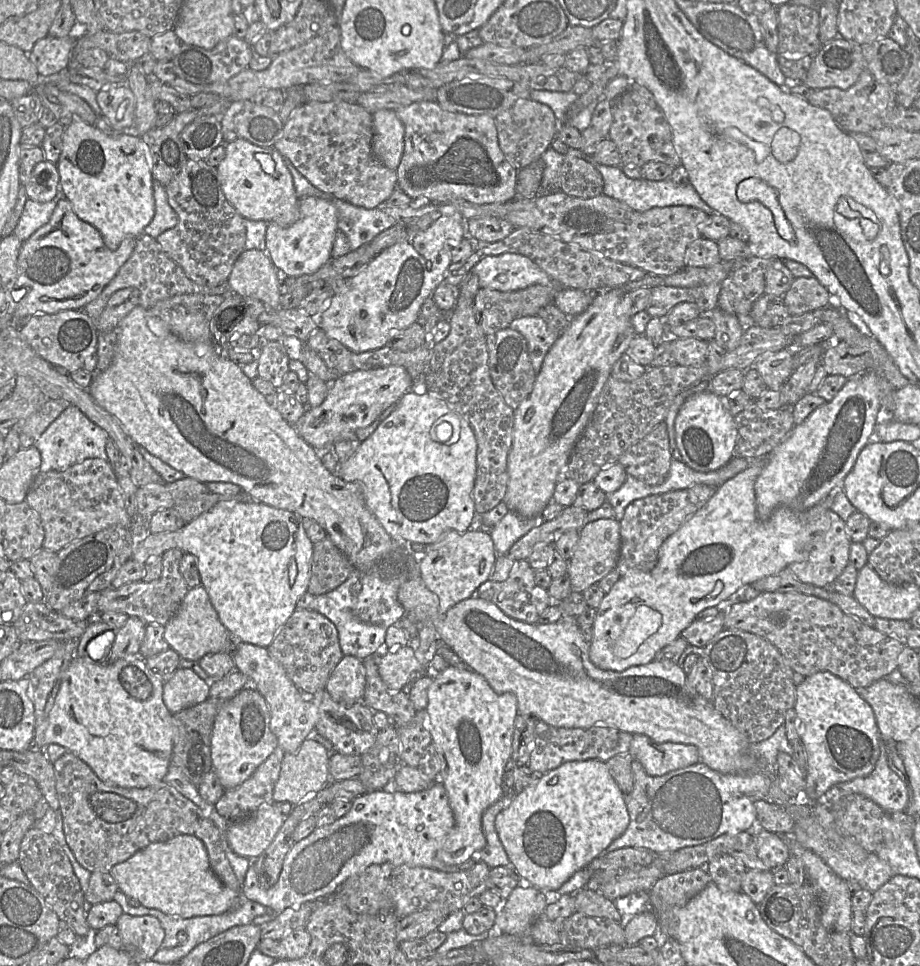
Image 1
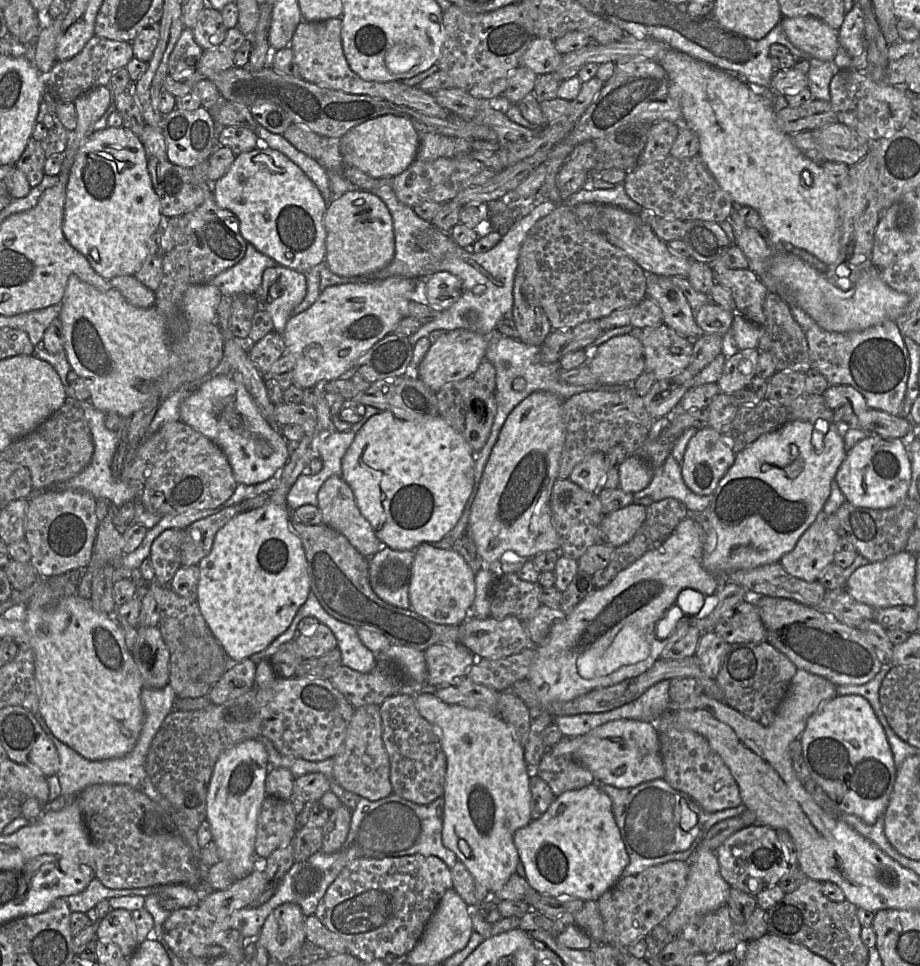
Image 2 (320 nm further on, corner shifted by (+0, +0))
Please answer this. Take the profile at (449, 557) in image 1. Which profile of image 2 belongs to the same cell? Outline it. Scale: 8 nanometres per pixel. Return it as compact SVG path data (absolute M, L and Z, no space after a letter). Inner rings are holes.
M427 542L418 546L409 586L413 611L436 624L459 625L471 616L474 599L475 574L456 550L436 548Z

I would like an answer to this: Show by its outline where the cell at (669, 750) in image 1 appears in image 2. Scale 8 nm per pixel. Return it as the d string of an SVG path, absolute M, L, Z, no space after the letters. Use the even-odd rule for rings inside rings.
M634 719L607 722L585 735L570 739L569 753L588 768L597 783L617 788L632 788L643 782L664 778L665 766L660 752L657 724Z

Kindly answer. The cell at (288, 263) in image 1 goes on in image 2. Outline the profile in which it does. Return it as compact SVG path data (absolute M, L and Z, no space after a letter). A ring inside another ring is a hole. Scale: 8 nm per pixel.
M281 265L265 269L257 297L260 300L260 309L266 310L272 319L273 331L279 334L284 333L286 324L292 317L294 308L303 301L306 292L307 283L304 273Z

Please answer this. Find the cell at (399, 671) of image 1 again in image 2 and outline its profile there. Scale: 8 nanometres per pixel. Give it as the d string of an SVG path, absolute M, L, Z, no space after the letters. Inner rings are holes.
M440 643L424 651L426 683L435 687L456 684L466 678L477 656L461 643Z

